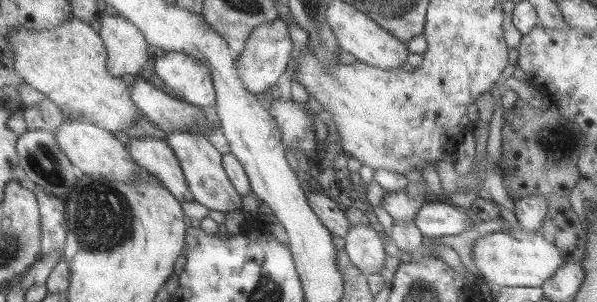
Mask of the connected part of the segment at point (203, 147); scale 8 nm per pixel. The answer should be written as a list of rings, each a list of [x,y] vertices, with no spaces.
[[[178,131],[178,133],[169,134],[167,141],[180,159],[196,201],[210,208],[218,216],[221,216],[223,212],[242,210],[242,196],[236,190],[225,169],[223,154],[214,148],[214,144],[208,140],[207,135],[196,133],[196,131]]]

